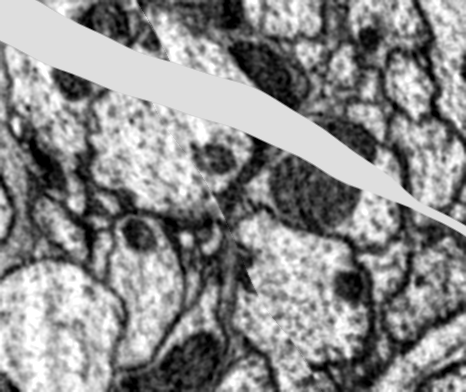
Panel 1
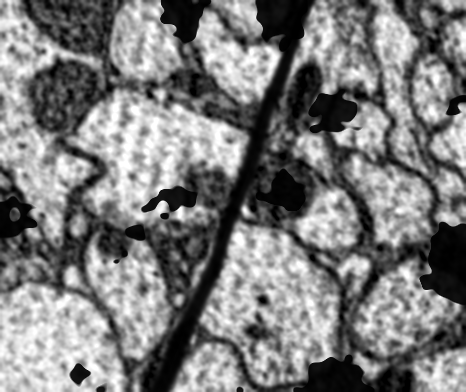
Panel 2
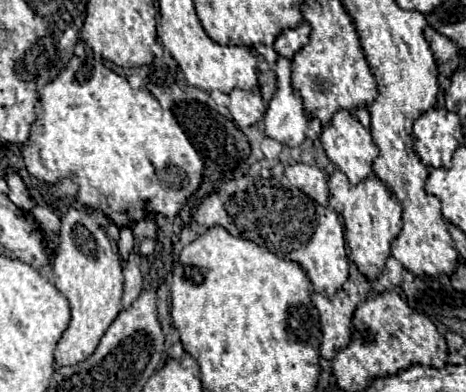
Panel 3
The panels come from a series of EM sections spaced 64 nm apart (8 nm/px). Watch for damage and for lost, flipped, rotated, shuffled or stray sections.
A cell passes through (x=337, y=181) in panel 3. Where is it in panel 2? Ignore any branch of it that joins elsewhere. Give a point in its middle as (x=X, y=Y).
(x=398, y=198)

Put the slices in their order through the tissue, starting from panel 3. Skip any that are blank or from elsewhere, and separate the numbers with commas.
3, 1, 2

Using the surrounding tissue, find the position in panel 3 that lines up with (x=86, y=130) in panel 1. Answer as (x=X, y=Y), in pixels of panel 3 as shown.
(x=28, y=120)

